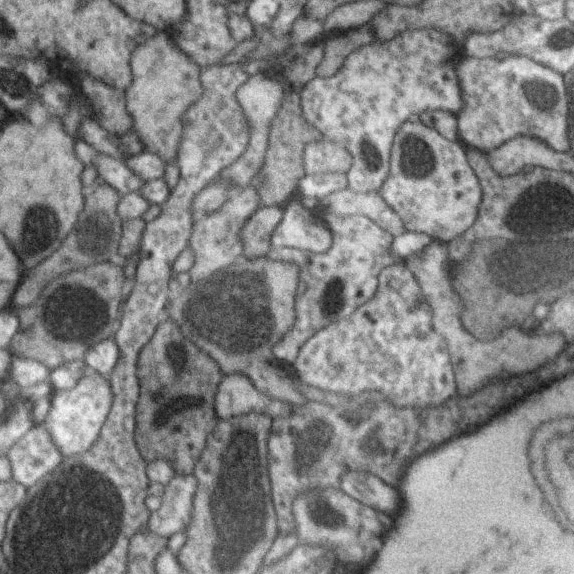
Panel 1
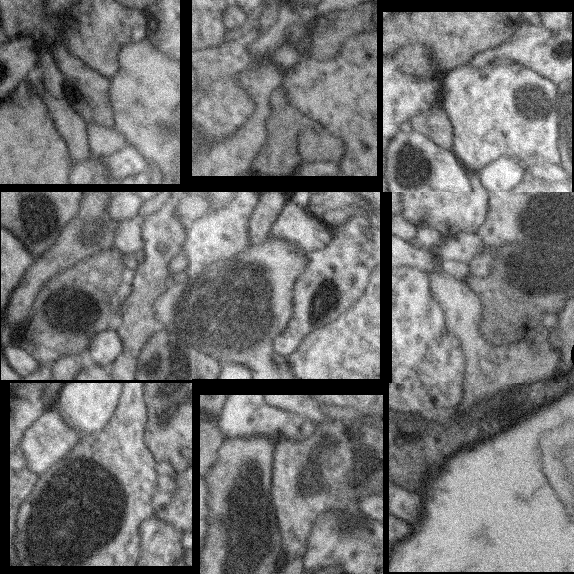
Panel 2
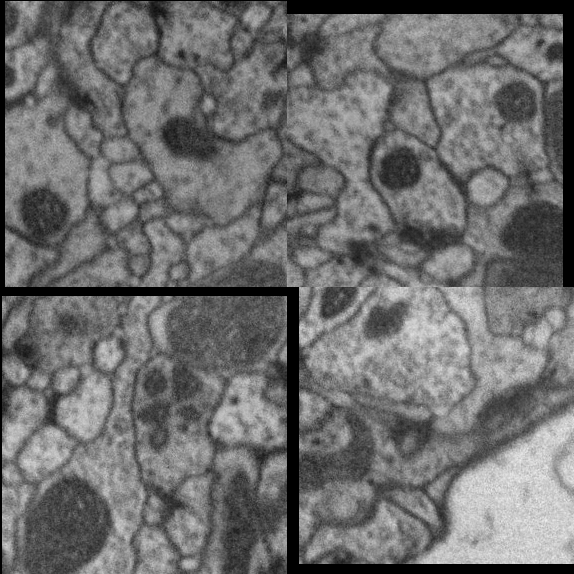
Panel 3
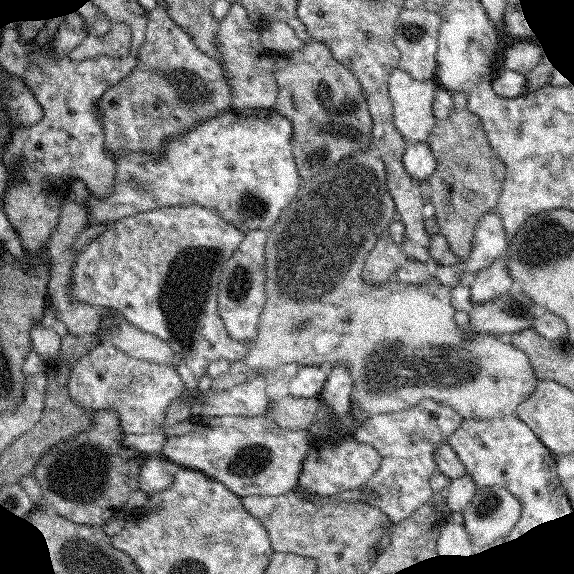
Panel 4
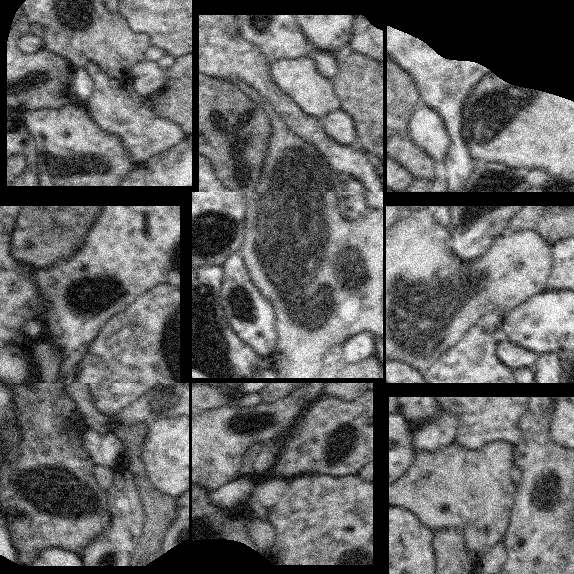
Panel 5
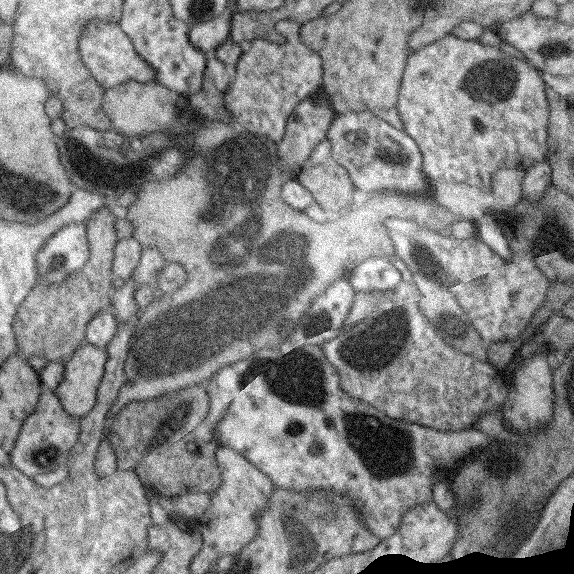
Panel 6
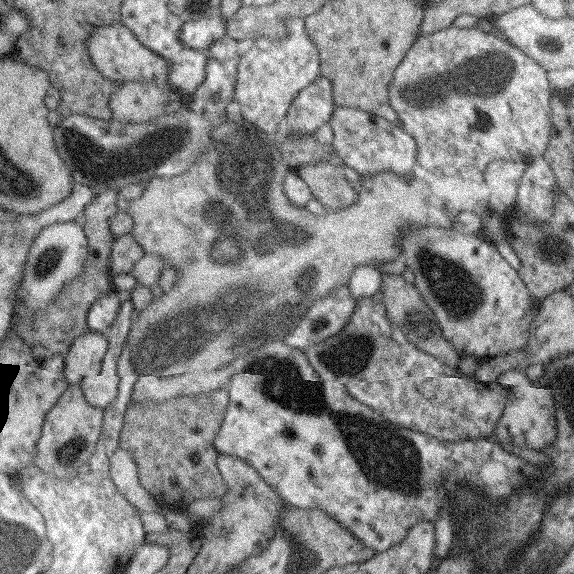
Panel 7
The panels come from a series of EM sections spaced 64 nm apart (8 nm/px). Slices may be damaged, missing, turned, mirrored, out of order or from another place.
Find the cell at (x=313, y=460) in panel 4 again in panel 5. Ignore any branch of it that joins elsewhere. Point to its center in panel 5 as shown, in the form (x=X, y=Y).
(x=438, y=433)

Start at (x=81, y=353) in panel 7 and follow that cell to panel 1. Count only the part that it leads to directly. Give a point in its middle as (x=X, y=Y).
(x=77, y=420)

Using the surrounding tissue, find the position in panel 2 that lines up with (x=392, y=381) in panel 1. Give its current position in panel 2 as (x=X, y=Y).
(x=400, y=382)

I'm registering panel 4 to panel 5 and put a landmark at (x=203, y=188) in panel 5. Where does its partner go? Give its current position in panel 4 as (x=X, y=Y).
(x=272, y=143)

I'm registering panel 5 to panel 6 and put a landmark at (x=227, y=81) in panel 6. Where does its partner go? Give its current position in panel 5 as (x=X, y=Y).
(x=499, y=357)

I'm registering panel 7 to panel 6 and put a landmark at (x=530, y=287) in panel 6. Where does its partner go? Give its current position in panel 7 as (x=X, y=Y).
(x=508, y=291)

